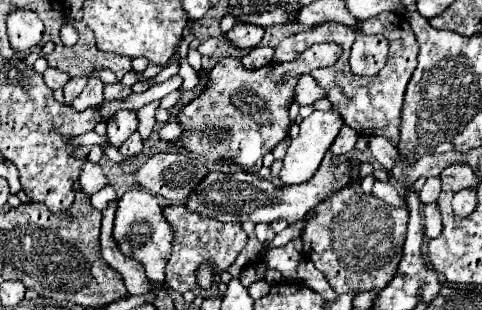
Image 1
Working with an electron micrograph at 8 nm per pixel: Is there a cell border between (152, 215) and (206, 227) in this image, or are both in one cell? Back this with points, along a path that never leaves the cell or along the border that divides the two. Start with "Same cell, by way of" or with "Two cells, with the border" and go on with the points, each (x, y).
Two cells, with the border (163, 209), (164, 218), (168, 221), (168, 224), (172, 227), (173, 230), (171, 254), (170, 257), (167, 259), (167, 264), (165, 265), (164, 283)

